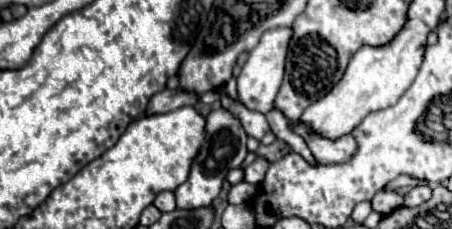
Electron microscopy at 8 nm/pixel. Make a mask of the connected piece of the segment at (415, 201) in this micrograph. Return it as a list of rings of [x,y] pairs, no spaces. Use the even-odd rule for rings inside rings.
[[[420,185],[420,187],[414,187],[404,199],[404,205],[406,207],[416,207],[416,205],[420,205],[420,203],[424,203],[428,197],[432,195],[432,189],[428,187],[428,185]]]

